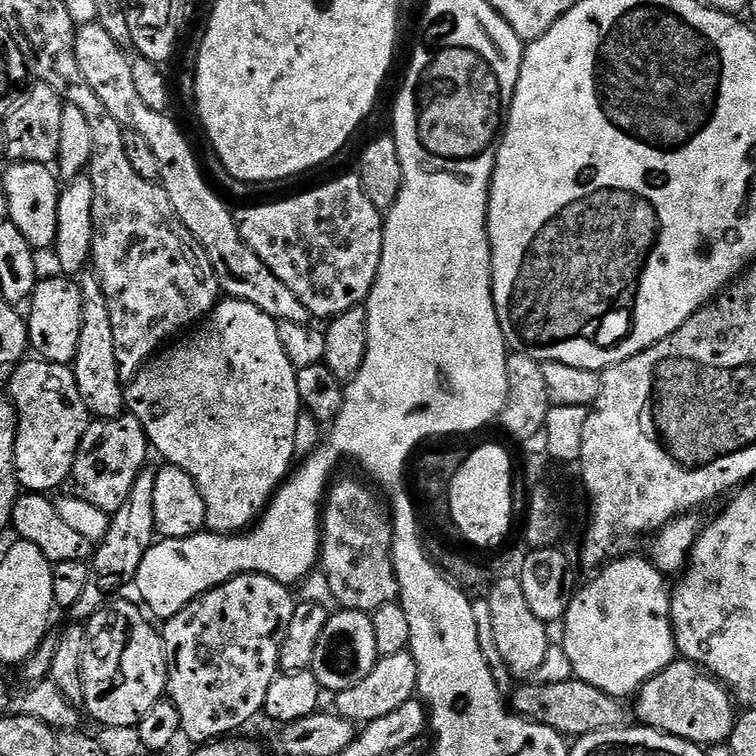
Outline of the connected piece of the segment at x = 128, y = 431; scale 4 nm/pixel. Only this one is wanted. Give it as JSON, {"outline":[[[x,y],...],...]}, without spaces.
{"outline":[[[130,414],[116,416],[112,420],[93,419],[80,443],[80,452],[72,467],[71,495],[98,506],[109,514],[119,510],[130,494],[138,474],[149,463],[150,441],[143,426]]]}

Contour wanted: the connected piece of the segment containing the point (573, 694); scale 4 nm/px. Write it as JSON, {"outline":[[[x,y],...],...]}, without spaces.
{"outline":[[[570,679],[566,682],[524,682],[513,696],[510,696],[510,708],[525,720],[532,720],[536,724],[546,726],[565,738],[579,738],[611,728],[623,728],[629,723],[630,712],[623,708],[617,697],[598,690],[598,686],[590,686],[590,682]]]}

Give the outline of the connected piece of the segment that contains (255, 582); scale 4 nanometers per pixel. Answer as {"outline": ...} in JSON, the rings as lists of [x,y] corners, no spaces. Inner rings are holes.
{"outline":[[[250,572],[243,576],[236,576],[222,586],[202,594],[200,599],[190,602],[185,608],[178,610],[178,614],[174,614],[170,619],[163,621],[162,635],[166,658],[168,659],[168,691],[166,696],[178,710],[180,730],[185,741],[187,739],[193,740],[193,745],[203,746],[221,738],[231,737],[233,734],[239,733],[236,731],[243,724],[250,723],[256,715],[259,717],[263,713],[266,693],[270,690],[270,682],[274,682],[274,678],[280,672],[280,647],[286,638],[286,630],[290,630],[290,618],[294,618],[294,610],[297,605],[294,596],[292,600],[292,596],[288,592],[291,592],[289,585],[280,584],[274,578],[262,575],[261,572]]]}

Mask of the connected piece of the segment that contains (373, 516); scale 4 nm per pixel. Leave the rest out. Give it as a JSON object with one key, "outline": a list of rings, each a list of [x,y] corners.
{"outline":[[[340,480],[329,487],[326,507],[322,512],[322,535],[320,537],[319,571],[330,582],[330,594],[334,594],[337,605],[349,612],[378,610],[378,606],[397,603],[400,595],[398,578],[392,561],[392,525],[390,512],[384,504],[360,480]]]}

